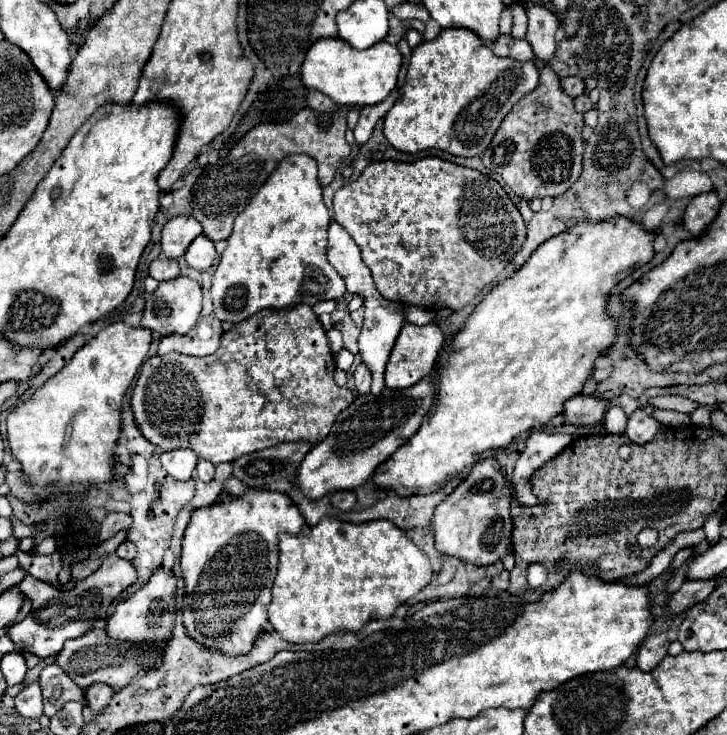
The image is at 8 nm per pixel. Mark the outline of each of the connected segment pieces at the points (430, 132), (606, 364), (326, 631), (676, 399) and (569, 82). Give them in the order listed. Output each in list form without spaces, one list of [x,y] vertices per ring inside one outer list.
[[[445,28],[433,40],[423,40],[411,52],[407,76],[401,86],[401,96],[383,118],[383,132],[387,140],[401,152],[421,150],[445,150],[455,156],[481,156],[491,144],[503,118],[509,114],[513,104],[533,92],[539,80],[539,68],[533,62],[517,62],[511,58],[495,56],[489,46],[473,30]]]
[[[600,356],[597,358],[594,369],[591,374],[591,378],[595,380],[597,383],[607,379],[611,372],[613,371],[613,367],[611,366],[611,362],[604,356]]]
[[[323,518],[305,534],[279,534],[279,568],[269,604],[269,622],[277,634],[293,644],[319,642],[325,636],[349,630],[359,632],[369,620],[387,620],[399,604],[421,592],[433,578],[429,558],[409,540],[409,536],[389,520],[373,520],[361,526]]]
[[[657,396],[655,400],[651,400],[651,406],[691,414],[691,412],[695,412],[701,404],[697,404],[697,402],[689,400],[689,398],[683,398],[683,396]]]
[[[563,78],[561,82],[561,88],[571,96],[571,98],[577,98],[585,92],[585,82],[581,78]]]

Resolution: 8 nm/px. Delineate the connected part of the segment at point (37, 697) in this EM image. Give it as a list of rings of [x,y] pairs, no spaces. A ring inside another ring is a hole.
[[[39,684],[25,686],[15,696],[15,710],[27,718],[39,718],[41,716],[41,688],[39,688]]]

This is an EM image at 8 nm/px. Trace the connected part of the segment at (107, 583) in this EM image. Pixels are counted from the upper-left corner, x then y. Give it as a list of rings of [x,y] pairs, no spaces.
[[[109,554],[91,576],[79,580],[71,590],[59,590],[57,586],[51,586],[27,574],[19,582],[19,588],[25,590],[25,594],[31,598],[33,610],[23,622],[17,622],[9,628],[9,636],[15,644],[33,646],[33,654],[37,654],[39,658],[55,656],[63,648],[63,642],[67,638],[77,638],[91,630],[99,620],[105,620],[111,602],[121,592],[125,592],[135,580],[137,568],[129,560],[119,558],[117,554]]]

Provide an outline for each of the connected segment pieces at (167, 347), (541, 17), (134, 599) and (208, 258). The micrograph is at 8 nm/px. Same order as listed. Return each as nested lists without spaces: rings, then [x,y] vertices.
[[[199,316],[197,324],[191,328],[189,334],[171,334],[163,336],[159,344],[159,354],[167,352],[181,352],[191,356],[209,356],[217,352],[223,328],[221,320],[211,316]]]
[[[527,4],[525,6],[529,16],[529,28],[525,40],[533,46],[533,52],[541,60],[549,60],[557,48],[555,42],[555,28],[557,28],[557,16],[541,4]]]
[[[159,568],[153,572],[149,582],[131,594],[127,600],[119,602],[113,616],[107,622],[107,636],[113,640],[129,640],[133,646],[145,646],[145,648],[161,648],[167,646],[169,638],[173,636],[175,616],[177,616],[177,604],[175,604],[175,592],[177,592],[177,580],[173,572],[163,572]]]
[[[203,234],[201,236],[197,236],[191,244],[189,244],[189,248],[187,248],[187,252],[185,252],[185,256],[183,256],[185,260],[187,260],[187,264],[191,266],[191,268],[195,268],[195,270],[209,270],[211,266],[213,266],[213,262],[215,262],[215,246],[213,246],[213,242],[211,240],[207,240]]]

